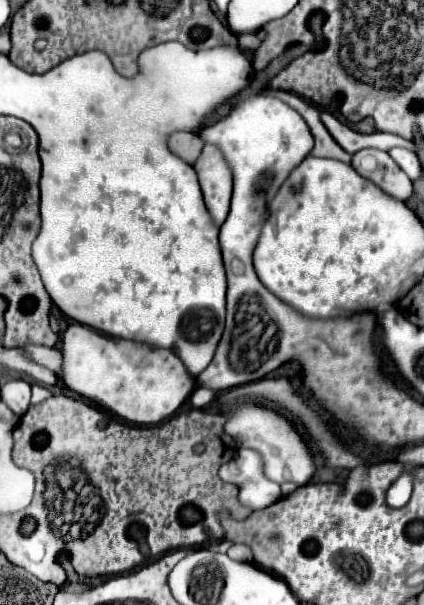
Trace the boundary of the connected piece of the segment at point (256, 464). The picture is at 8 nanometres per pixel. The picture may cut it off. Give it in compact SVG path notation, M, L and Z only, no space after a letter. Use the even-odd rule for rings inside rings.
M241 448L239 456L219 468L219 478L239 488L239 500L269 500L273 504L281 498L279 484L261 474L261 456L255 450Z

